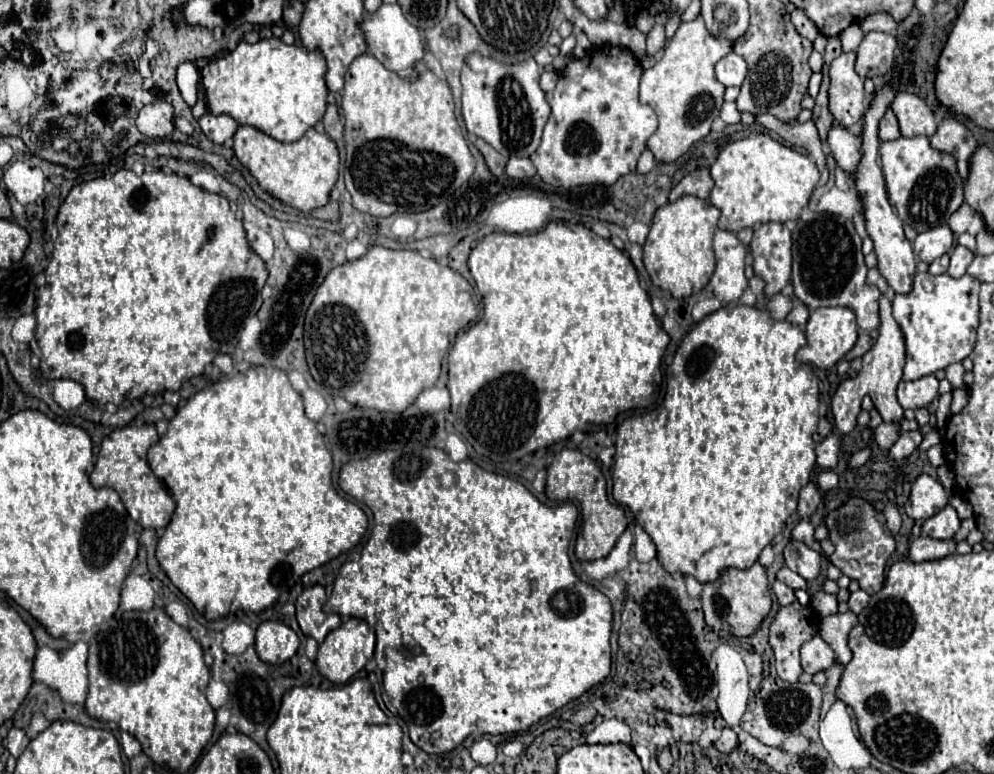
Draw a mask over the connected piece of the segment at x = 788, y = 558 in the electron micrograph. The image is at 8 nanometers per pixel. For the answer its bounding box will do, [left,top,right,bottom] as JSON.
[785,541,821,581]

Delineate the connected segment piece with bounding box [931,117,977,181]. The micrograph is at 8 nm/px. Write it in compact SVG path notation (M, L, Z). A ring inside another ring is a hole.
M955 117L943 119L937 127L937 133L931 137L931 147L943 153L949 153L957 161L957 171L963 181L967 181L967 169L971 153L977 149L977 141L971 131L959 123Z

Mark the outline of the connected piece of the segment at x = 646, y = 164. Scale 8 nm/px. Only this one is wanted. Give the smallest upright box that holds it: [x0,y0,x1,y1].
[637,149,655,175]

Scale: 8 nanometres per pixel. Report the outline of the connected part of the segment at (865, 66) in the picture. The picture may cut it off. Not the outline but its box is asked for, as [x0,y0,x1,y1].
[855,33,897,77]

